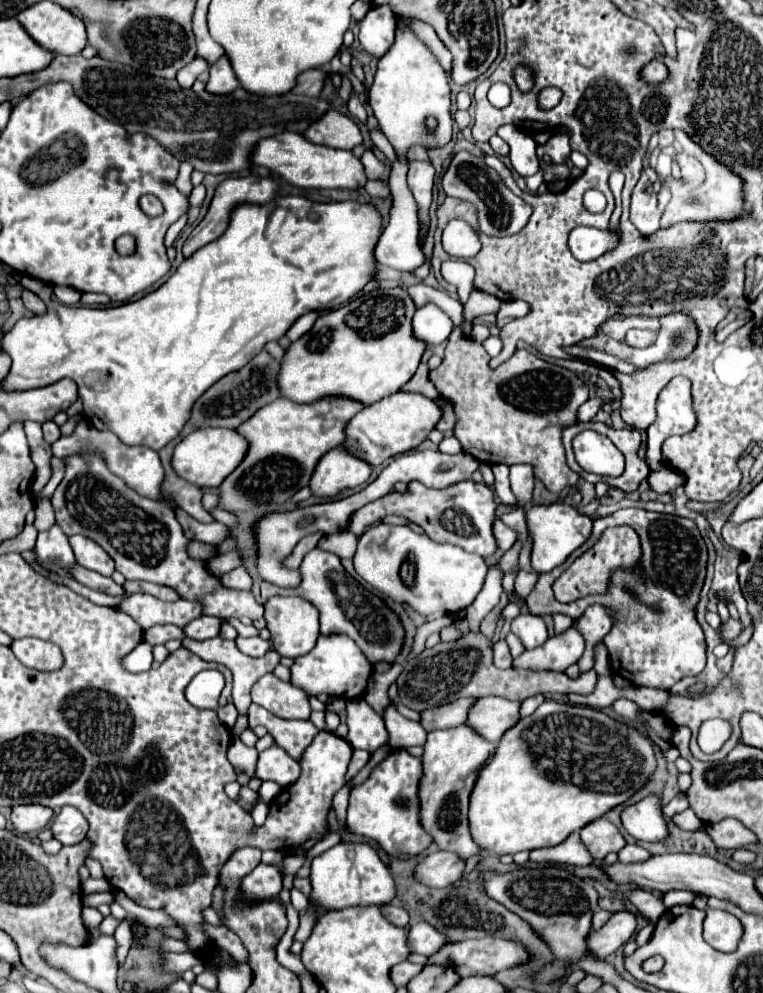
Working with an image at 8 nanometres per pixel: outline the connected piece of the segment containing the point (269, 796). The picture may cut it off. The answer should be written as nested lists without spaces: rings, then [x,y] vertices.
[[[262,783],[262,787],[260,787],[260,791],[258,791],[258,795],[264,799],[264,803],[270,803],[276,795],[280,793],[280,785],[274,785],[274,783]]]

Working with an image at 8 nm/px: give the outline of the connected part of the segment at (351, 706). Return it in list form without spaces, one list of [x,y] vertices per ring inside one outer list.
[[[362,697],[346,701],[346,725],[346,741],[354,749],[374,753],[378,747],[388,743],[388,733],[382,717],[366,701],[362,701]]]

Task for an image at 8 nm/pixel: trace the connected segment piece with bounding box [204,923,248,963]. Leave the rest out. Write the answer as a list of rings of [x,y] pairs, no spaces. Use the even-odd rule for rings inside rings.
[[[204,923],[204,929],[206,929],[206,933],[212,937],[212,941],[216,941],[218,947],[224,947],[236,961],[247,962],[248,953],[246,949],[240,938],[230,931],[230,929],[224,929],[224,925],[222,925],[222,927],[212,927],[212,925],[208,925],[208,923]]]

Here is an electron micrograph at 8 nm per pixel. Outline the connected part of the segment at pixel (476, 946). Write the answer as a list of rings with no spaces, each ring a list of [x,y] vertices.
[[[470,939],[470,941],[460,941],[460,943],[450,943],[444,945],[442,951],[434,953],[430,961],[438,961],[438,965],[454,965],[454,969],[458,969],[458,973],[462,977],[472,977],[472,975],[496,975],[508,967],[516,967],[526,963],[528,951],[524,945],[520,945],[518,941],[506,941],[506,939]]]

